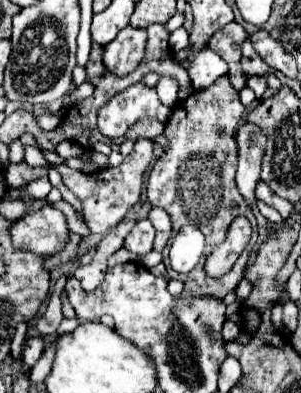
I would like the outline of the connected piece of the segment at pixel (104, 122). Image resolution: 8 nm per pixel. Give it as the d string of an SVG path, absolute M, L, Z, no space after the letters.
M135 83L117 93L99 110L97 126L104 136L113 139L123 136L127 129L143 117L153 117L165 123L171 117L171 107L165 107L157 99L153 87Z

